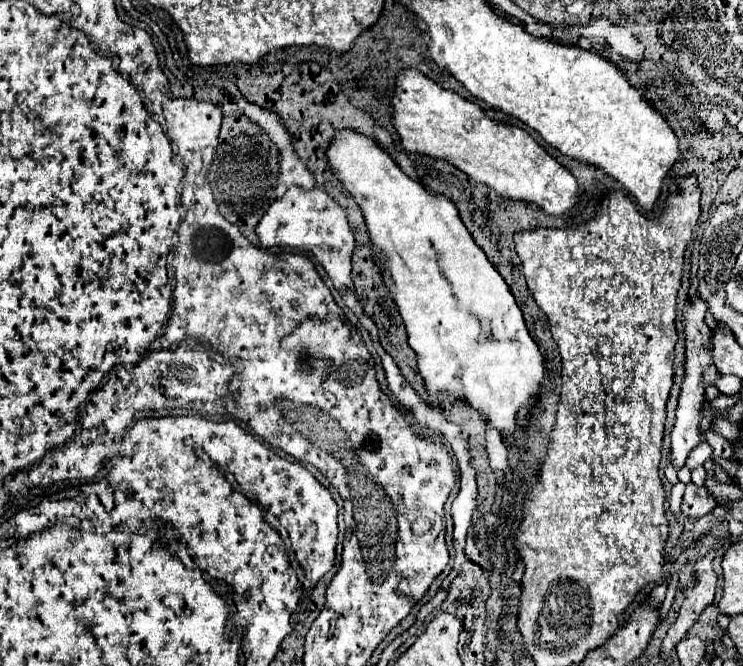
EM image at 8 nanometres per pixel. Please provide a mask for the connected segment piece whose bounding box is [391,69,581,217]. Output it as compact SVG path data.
M403 69L397 75L391 107L393 127L409 153L447 159L471 179L495 189L503 199L525 201L557 217L581 199L579 183L571 171L555 161L529 133L489 119L477 103L443 89L417 69Z

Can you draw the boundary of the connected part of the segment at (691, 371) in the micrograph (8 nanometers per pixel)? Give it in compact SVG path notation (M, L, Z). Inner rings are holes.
M695 299L695 303L687 303L683 309L683 329L687 335L687 363L685 363L685 379L681 385L679 395L679 407L677 407L677 419L671 431L671 463L675 469L681 469L685 465L685 459L689 451L699 443L699 421L703 417L701 413L701 401L705 399L705 385L713 385L719 377L715 363L713 363L713 331L703 323L707 313L707 305L701 299Z

